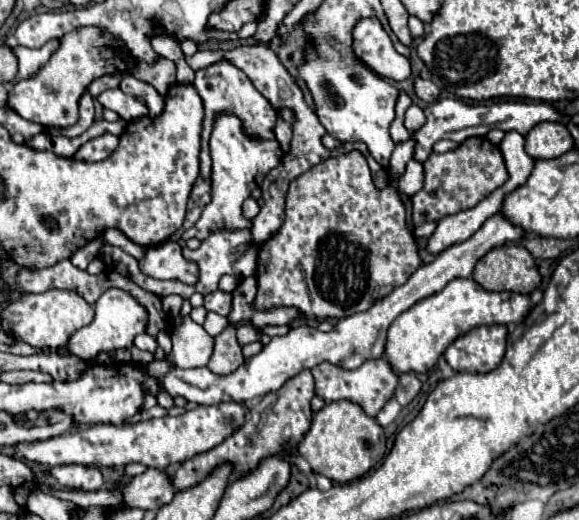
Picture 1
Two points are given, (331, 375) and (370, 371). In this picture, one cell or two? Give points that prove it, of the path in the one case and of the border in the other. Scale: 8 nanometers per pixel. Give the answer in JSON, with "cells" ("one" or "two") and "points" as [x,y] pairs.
{"cells":"one","points":[[336,375]]}

